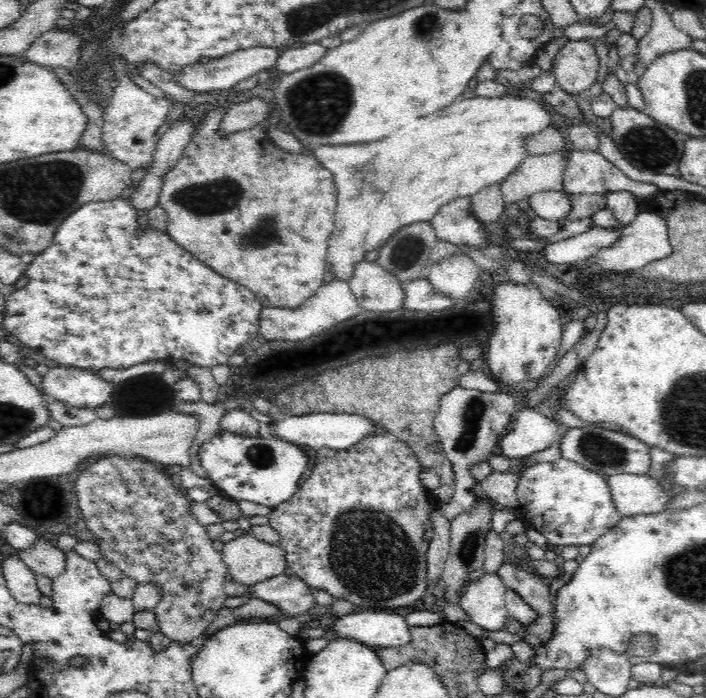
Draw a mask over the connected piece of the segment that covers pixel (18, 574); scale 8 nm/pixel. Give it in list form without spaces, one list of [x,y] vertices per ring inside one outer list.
[[[18,556],[7,558],[2,564],[2,573],[9,592],[18,602],[38,604],[42,593],[38,589],[37,575]]]

